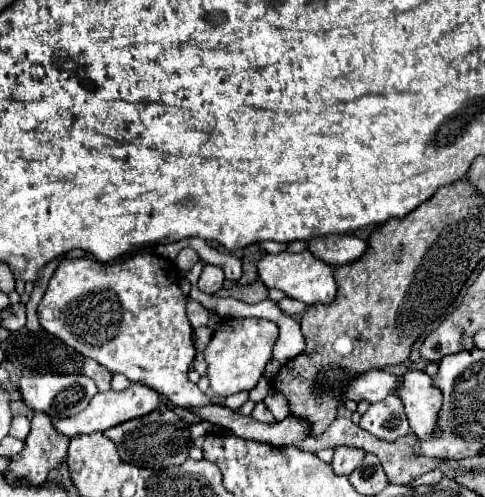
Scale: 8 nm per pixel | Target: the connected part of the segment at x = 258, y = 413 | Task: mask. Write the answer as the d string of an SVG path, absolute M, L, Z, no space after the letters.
M257 402L255 410L251 412L251 418L253 418L253 420L259 420L259 422L271 422L271 420L275 420L275 418L273 418L273 414L267 410L263 402Z

